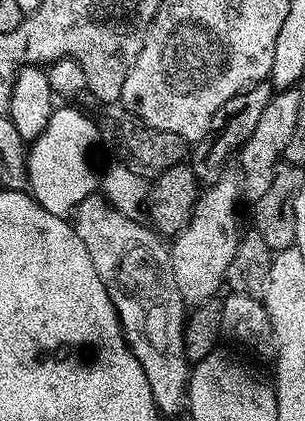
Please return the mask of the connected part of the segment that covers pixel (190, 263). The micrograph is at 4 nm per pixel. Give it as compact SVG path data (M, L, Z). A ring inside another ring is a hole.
M235 170L223 172L221 178L198 197L188 224L170 241L173 278L181 290L184 305L203 304L220 295L219 287L224 287L229 262L233 262L241 237L239 196L241 200L243 195L240 173Z

